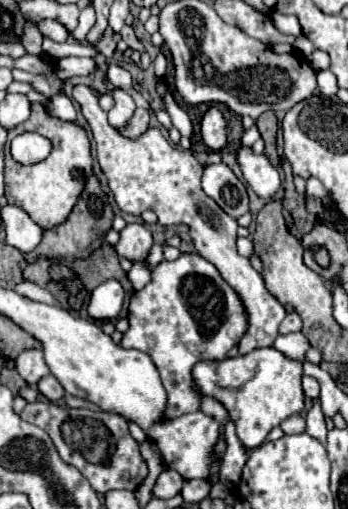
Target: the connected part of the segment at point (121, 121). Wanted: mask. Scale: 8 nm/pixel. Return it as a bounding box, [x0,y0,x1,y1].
[109,90,135,128]

